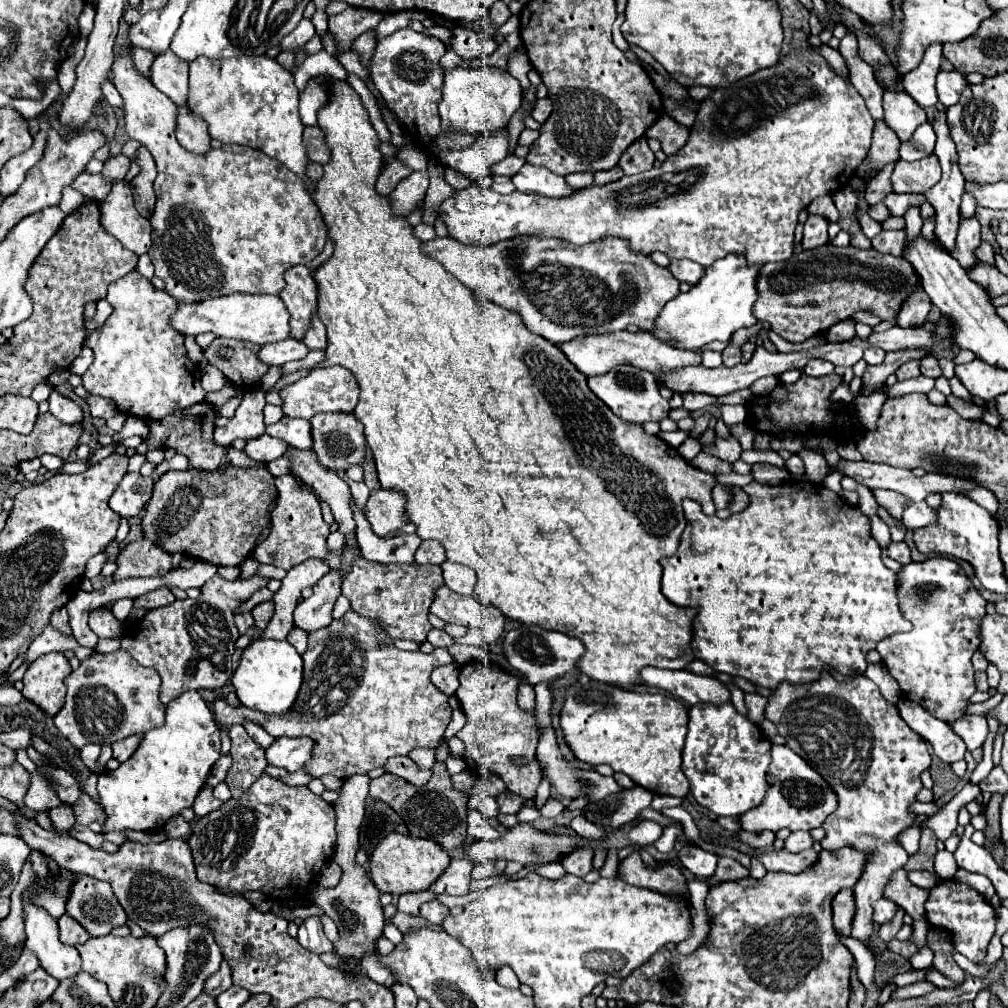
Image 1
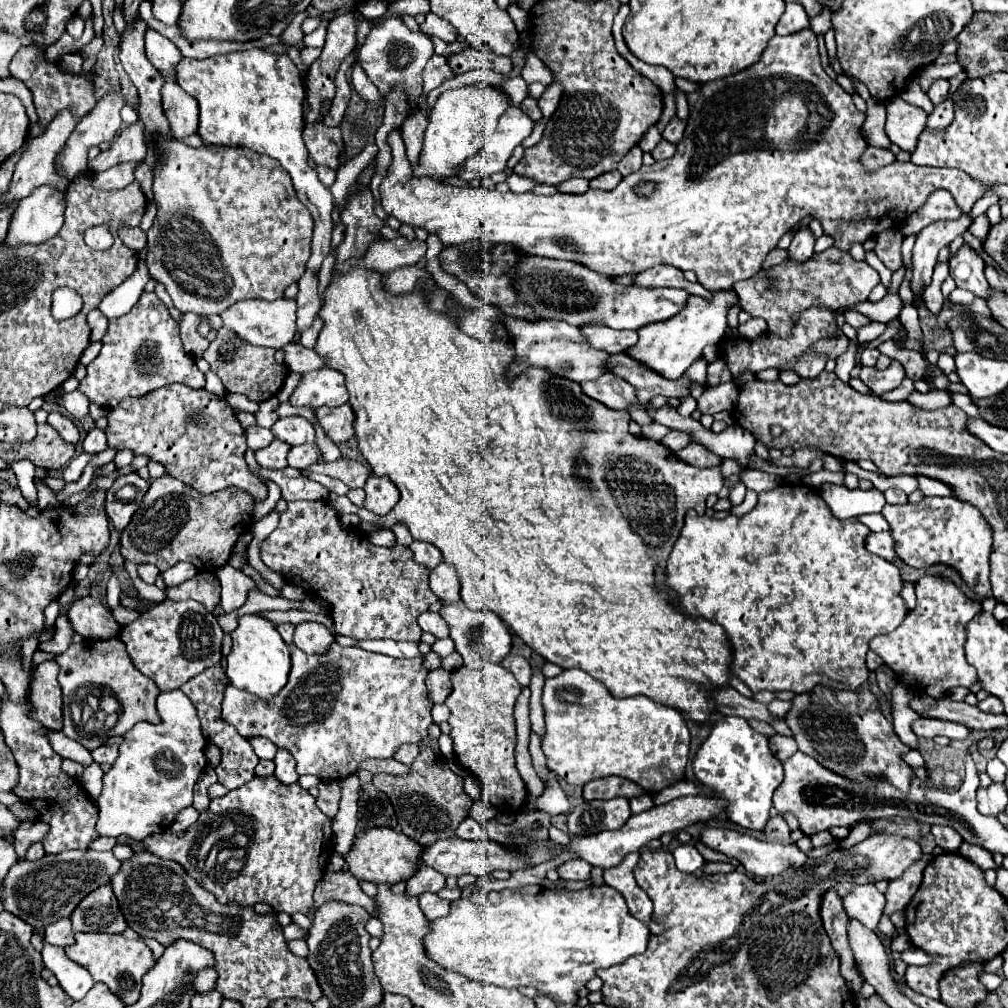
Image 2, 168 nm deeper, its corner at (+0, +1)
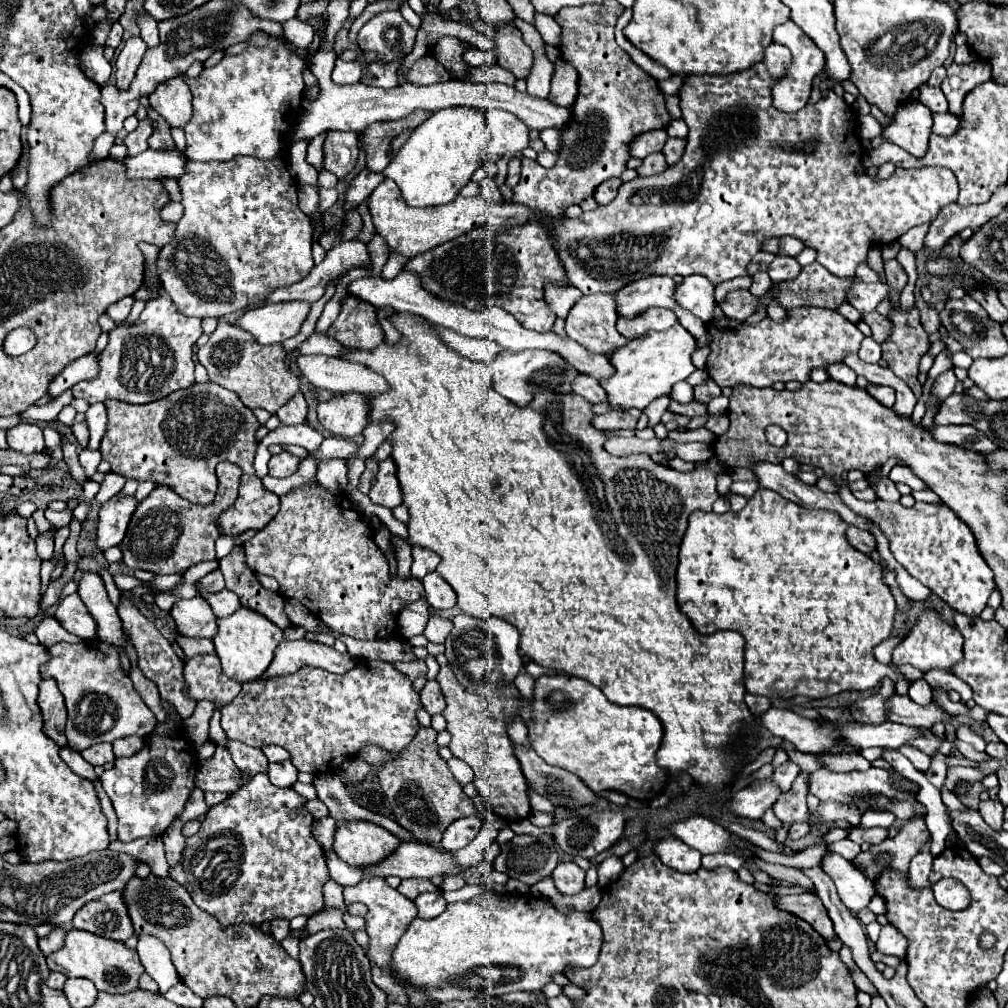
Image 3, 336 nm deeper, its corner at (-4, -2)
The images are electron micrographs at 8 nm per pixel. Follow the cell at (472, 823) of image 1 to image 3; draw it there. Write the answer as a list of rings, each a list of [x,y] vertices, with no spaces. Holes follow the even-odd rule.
[[[467,816],[467,818],[457,818],[457,822],[449,824],[443,838],[441,838],[441,846],[447,852],[455,852],[463,846],[467,846],[481,830],[483,822],[479,820],[479,816]]]

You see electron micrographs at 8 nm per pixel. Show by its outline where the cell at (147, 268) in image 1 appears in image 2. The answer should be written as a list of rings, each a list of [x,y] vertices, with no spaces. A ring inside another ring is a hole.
[[[141,259],[135,273],[129,277],[129,281],[123,281],[119,287],[115,287],[109,295],[103,297],[103,301],[99,303],[99,311],[107,319],[115,319],[115,317],[129,313],[129,309],[139,301],[139,295],[143,293],[145,285],[151,279],[147,271],[149,269],[145,267],[145,261]]]

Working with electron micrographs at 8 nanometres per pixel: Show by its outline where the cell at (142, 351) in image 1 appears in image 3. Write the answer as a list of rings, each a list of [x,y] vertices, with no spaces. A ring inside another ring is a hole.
[[[161,294],[147,302],[137,322],[109,332],[109,344],[99,356],[99,376],[73,386],[73,396],[89,404],[115,398],[127,404],[149,404],[167,394],[195,384],[193,344],[201,336],[201,318],[189,318],[175,310],[171,298]]]

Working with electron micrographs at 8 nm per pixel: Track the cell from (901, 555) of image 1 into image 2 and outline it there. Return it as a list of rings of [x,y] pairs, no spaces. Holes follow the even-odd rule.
[[[881,531],[881,533],[871,533],[867,537],[867,551],[873,555],[879,555],[887,561],[897,559],[895,553],[895,543],[893,543],[893,535],[889,535],[889,531]]]

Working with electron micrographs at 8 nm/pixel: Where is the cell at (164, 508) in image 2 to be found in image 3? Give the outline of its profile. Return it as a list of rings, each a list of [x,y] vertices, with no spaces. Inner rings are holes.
[[[220,462],[216,466],[216,475],[219,480],[215,502],[209,506],[191,504],[185,498],[177,496],[167,486],[157,486],[133,512],[131,522],[127,526],[127,534],[119,544],[123,552],[123,562],[131,570],[149,570],[153,574],[183,574],[187,568],[215,560],[215,540],[221,536],[217,530],[217,516],[233,506],[241,470],[231,462]]]

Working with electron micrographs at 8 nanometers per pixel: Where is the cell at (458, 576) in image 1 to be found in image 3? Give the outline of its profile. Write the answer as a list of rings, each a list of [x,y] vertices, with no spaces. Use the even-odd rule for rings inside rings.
[[[429,572],[421,582],[423,582],[423,588],[425,588],[427,602],[433,608],[445,610],[445,608],[455,606],[455,590],[437,572]]]

